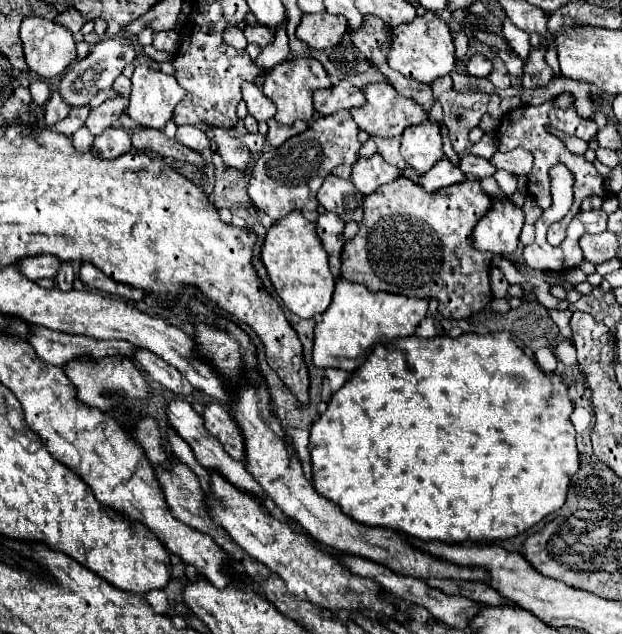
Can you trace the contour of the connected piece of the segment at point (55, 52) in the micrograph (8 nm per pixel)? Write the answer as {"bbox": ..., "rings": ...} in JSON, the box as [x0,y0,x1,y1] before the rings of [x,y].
{"bbox":[21,17,77,79],"rings":[[[43,17],[23,19],[21,43],[27,67],[43,79],[61,75],[77,57],[71,31]]]}

